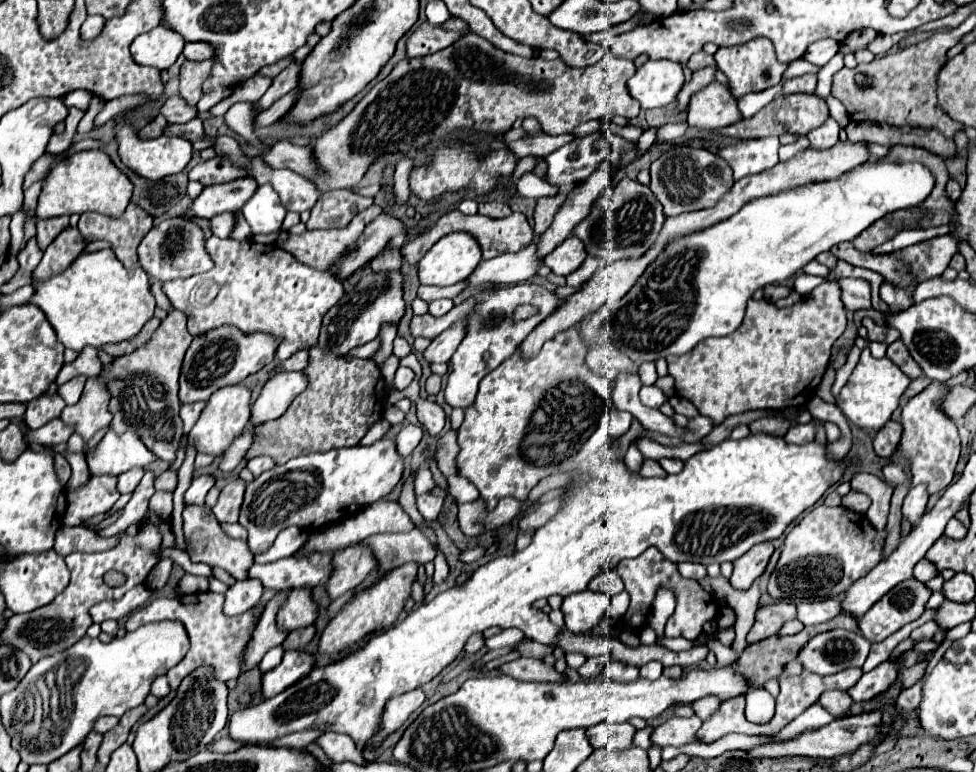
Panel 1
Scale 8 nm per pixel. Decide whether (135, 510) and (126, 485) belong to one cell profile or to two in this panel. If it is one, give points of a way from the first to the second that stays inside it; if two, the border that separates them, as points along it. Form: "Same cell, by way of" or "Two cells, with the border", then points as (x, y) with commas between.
Two cells, with the border (133, 493), (135, 491), (135, 488), (137, 488), (137, 486), (139, 485), (139, 482), (143, 479), (146, 469)

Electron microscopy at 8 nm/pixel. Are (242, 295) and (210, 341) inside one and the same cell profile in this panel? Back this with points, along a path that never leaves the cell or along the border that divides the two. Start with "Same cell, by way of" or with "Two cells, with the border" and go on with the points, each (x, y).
Two cells, with the border (194, 337), (201, 336), (201, 334), (221, 326), (232, 326), (245, 334), (255, 332), (270, 334), (280, 340), (274, 355), (275, 362)

